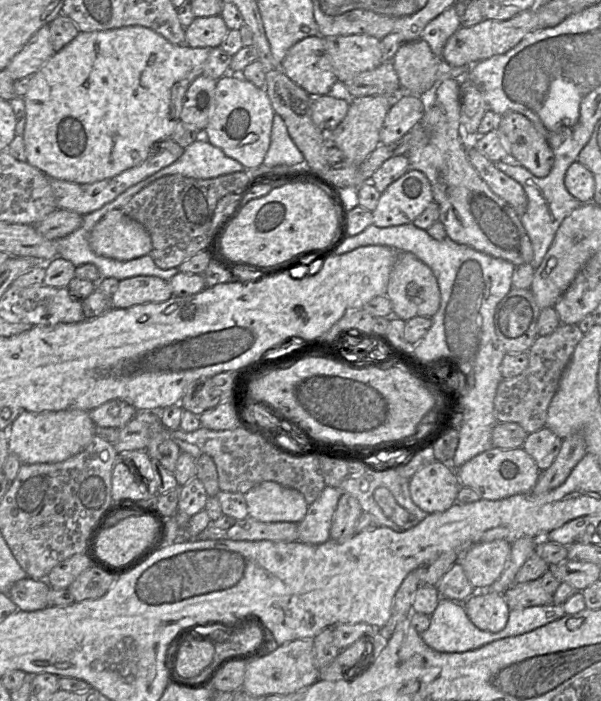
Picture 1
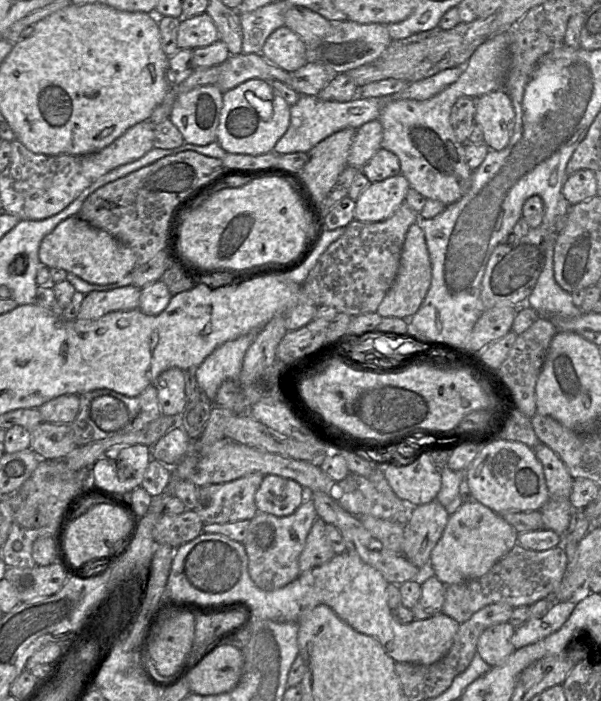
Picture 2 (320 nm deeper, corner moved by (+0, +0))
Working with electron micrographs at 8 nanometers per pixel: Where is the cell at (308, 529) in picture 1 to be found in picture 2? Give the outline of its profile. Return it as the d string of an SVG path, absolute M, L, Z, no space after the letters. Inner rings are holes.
M307 492L306 499L289 516L277 517L258 511L250 520L248 535L243 544L248 557L250 577L260 589L277 590L291 583L300 575L298 559L317 518L311 494Z

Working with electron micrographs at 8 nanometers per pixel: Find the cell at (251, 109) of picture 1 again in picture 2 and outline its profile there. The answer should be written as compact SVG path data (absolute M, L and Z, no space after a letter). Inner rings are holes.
M249 79L224 91L217 143L226 153L261 155L273 151L290 124L291 106L263 79Z

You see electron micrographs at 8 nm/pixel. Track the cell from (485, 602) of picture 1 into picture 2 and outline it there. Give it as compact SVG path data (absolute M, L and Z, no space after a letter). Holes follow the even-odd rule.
M509 622L485 629L477 641L477 653L490 667L503 664L515 650L512 636L515 627Z

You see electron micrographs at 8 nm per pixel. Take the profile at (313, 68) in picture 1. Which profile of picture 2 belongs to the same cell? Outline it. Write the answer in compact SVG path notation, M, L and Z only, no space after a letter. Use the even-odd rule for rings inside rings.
M284 25L269 35L261 54L283 70L294 72L307 63L306 45L298 34Z

